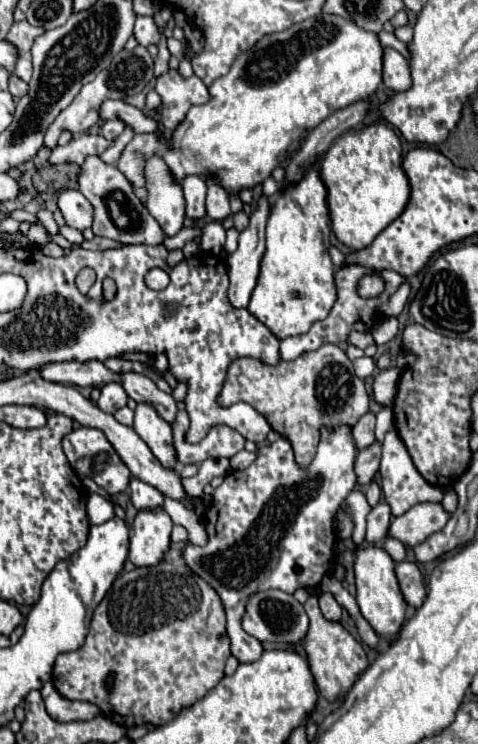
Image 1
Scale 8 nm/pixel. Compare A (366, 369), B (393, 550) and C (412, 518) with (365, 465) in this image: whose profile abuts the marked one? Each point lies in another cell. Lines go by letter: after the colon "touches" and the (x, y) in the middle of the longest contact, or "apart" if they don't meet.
A: apart
B: apart
C: apart

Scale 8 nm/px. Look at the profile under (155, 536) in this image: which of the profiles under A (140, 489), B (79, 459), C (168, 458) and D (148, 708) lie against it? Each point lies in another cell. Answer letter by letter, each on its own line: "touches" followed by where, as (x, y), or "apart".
A: touches (149, 508)
B: apart
C: apart
D: touches (150, 565)

